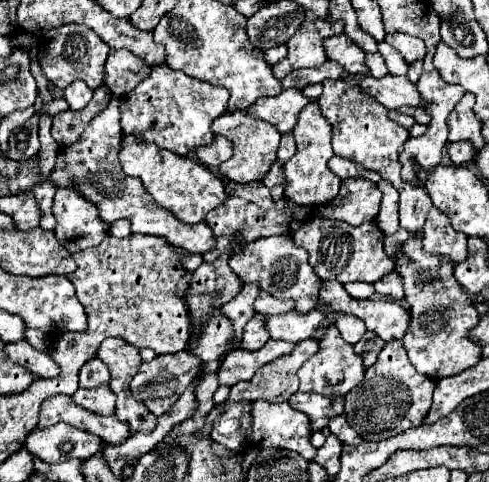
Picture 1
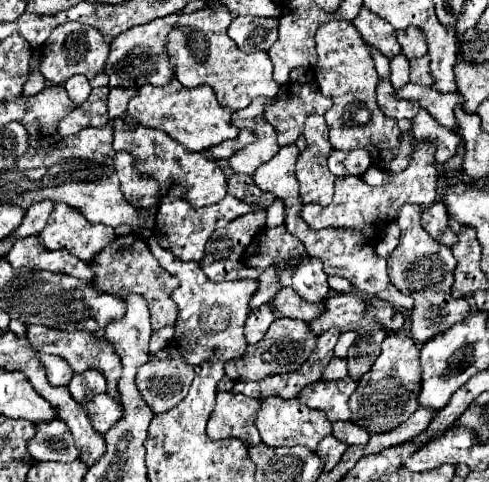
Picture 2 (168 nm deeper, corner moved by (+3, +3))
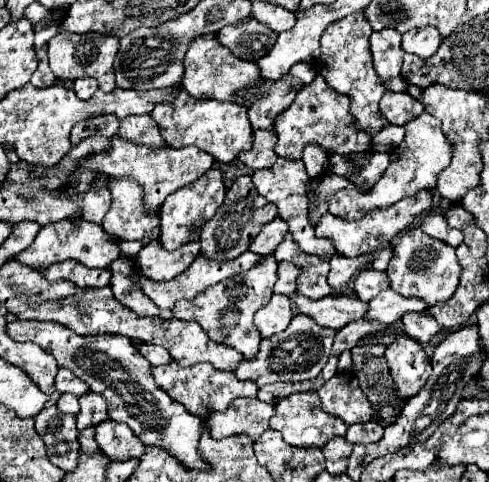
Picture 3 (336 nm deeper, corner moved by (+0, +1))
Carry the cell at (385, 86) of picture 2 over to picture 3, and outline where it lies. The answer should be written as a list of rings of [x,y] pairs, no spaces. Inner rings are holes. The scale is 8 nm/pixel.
[[[384,93],[380,101],[380,111],[392,125],[406,125],[408,121],[416,119],[424,107],[418,99],[408,93]]]

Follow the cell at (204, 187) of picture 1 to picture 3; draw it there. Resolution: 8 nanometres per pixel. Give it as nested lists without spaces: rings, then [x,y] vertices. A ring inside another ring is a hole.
[[[130,115],[120,123],[120,137],[130,139],[132,143],[142,143],[150,147],[164,147],[166,141],[160,135],[156,121],[150,115]]]

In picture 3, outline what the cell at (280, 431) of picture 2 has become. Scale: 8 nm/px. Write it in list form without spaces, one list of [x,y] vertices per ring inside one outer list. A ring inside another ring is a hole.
[[[314,391],[292,393],[280,403],[276,403],[276,415],[270,419],[270,427],[280,431],[284,435],[284,441],[296,447],[324,447],[332,437],[336,435],[344,437],[348,429],[348,425],[342,419],[322,411],[318,403],[318,395]]]

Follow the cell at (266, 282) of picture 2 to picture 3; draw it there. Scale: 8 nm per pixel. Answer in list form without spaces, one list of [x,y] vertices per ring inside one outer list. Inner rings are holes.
[[[280,261],[278,263],[278,281],[274,285],[274,293],[282,293],[282,295],[296,295],[298,285],[296,279],[300,275],[302,269],[298,269],[296,265],[288,263],[288,261]]]

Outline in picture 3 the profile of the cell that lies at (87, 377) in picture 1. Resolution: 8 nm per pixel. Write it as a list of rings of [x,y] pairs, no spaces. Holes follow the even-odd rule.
[[[86,393],[80,397],[80,413],[78,413],[78,431],[84,431],[86,427],[96,427],[98,423],[106,421],[106,401],[98,393]]]

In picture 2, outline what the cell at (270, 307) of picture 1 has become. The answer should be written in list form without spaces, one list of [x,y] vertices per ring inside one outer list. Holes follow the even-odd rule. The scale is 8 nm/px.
[[[283,287],[273,299],[271,305],[277,315],[281,317],[291,317],[291,319],[301,319],[301,321],[311,321],[317,315],[323,313],[323,303],[313,305],[303,301],[291,287]]]

